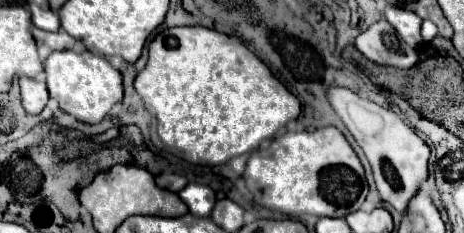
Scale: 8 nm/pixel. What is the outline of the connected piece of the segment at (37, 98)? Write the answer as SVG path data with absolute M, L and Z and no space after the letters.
M20 77L20 93L22 93L22 107L26 113L40 113L48 103L48 89L46 83L40 79L26 79Z

